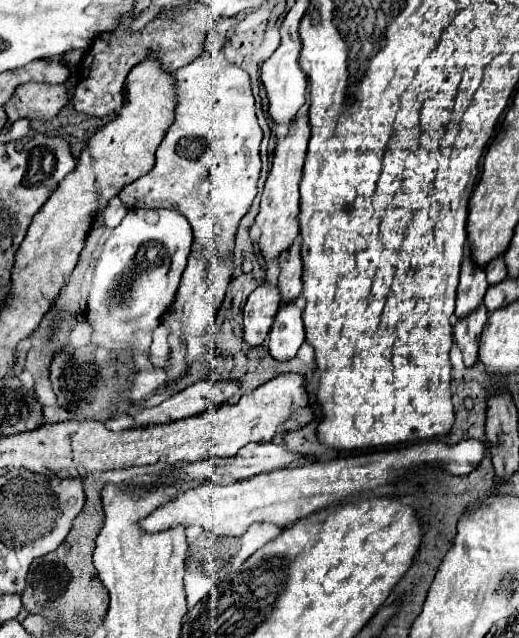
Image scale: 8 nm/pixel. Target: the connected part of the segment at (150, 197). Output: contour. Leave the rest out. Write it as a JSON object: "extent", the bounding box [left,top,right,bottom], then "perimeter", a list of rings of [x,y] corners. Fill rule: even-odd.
{"extent":[120,47,262,263],"perimeter":[[[224,47],[216,51],[202,51],[192,63],[174,73],[178,81],[178,107],[176,121],[164,135],[160,147],[156,149],[156,163],[150,173],[126,185],[120,191],[120,199],[126,207],[168,207],[180,211],[194,229],[194,241],[202,245],[202,257],[214,263],[220,255],[232,253],[232,241],[240,219],[252,205],[256,197],[256,181],[260,175],[260,141],[262,129],[256,119],[256,99],[252,93],[250,75],[240,67],[224,59]],[[206,139],[206,151],[198,155],[196,151],[178,151],[182,141]]]}

